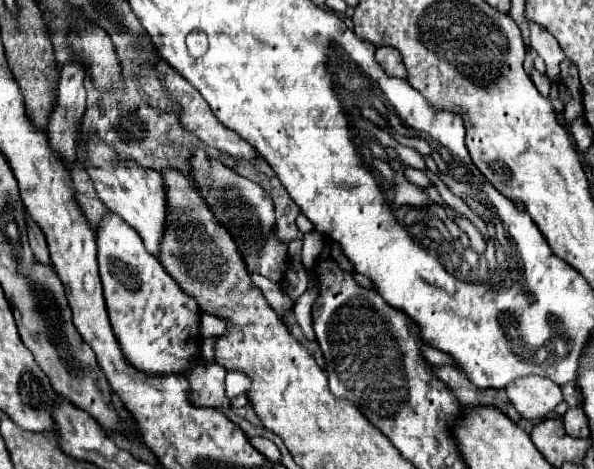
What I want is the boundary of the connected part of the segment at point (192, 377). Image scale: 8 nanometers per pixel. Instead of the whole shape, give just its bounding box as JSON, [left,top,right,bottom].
[185,359,231,409]

